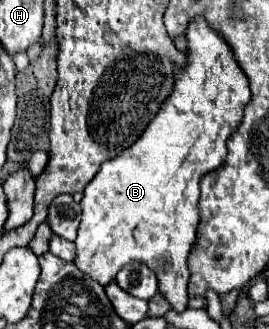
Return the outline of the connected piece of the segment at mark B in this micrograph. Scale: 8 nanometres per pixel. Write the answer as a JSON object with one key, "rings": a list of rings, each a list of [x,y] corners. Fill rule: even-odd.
{"rings":[[[198,17],[188,25],[188,67],[180,69],[176,75],[174,95],[166,101],[162,113],[154,117],[154,123],[142,133],[142,139],[122,155],[108,163],[102,163],[100,171],[84,189],[82,199],[82,221],[76,237],[76,257],[74,265],[100,285],[114,281],[116,273],[130,261],[146,263],[158,277],[160,295],[170,303],[176,313],[188,309],[188,281],[190,267],[188,255],[196,239],[196,227],[200,221],[198,197],[200,197],[200,177],[212,169],[218,169],[226,155],[226,139],[240,125],[244,105],[250,101],[248,79],[238,67],[230,47],[218,37],[210,25]]]}

